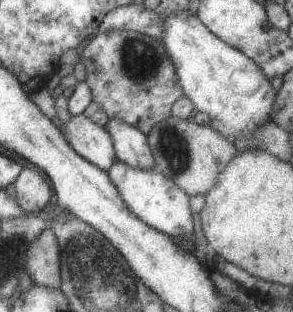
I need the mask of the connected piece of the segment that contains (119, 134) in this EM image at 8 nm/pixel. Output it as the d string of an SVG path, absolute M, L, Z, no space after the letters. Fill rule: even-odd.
M109 119L105 128L113 137L117 160L134 169L155 169L156 161L143 131L118 119Z

